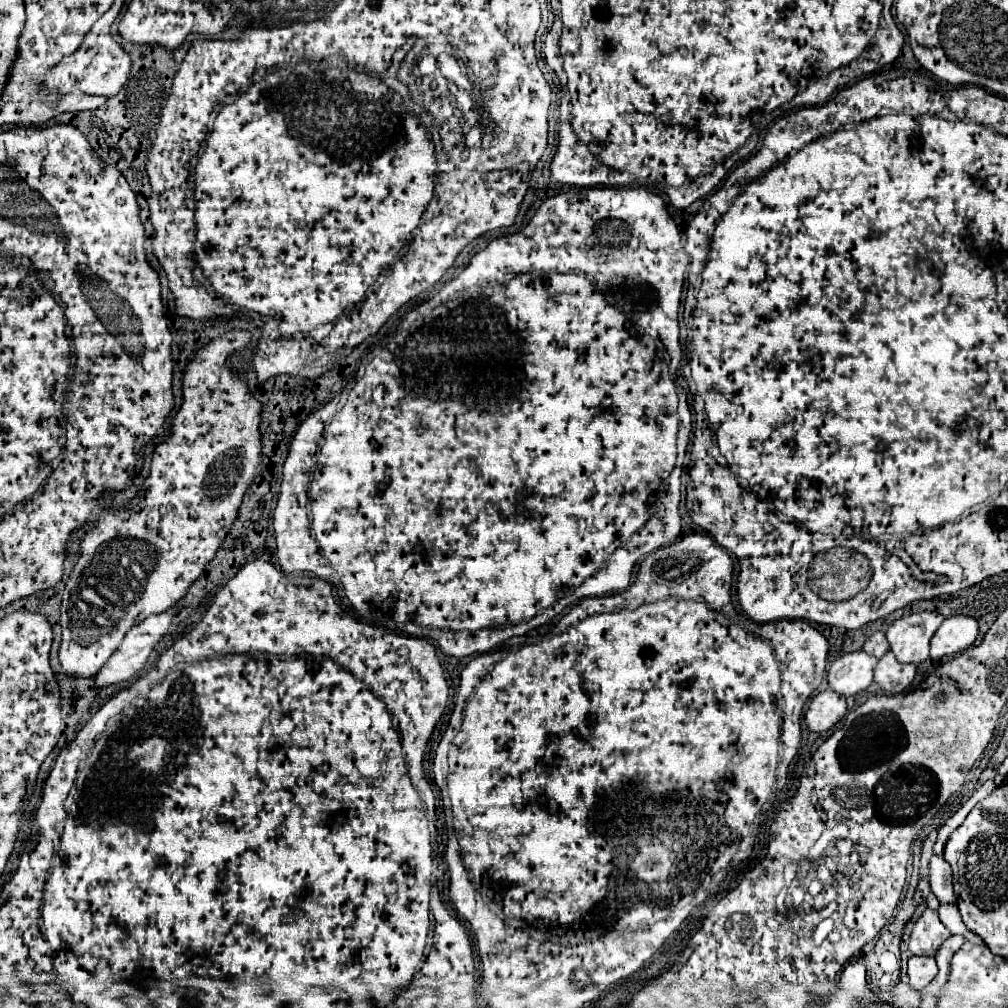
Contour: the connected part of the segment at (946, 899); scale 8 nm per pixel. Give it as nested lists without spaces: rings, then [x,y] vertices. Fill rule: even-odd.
[[[933,855],[929,861],[929,881],[931,881],[931,891],[935,893],[941,905],[957,905],[957,897],[951,885],[951,867],[939,855]]]

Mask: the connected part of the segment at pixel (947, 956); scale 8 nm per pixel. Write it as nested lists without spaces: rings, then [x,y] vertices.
[[[951,935],[951,937],[939,947],[939,951],[937,951],[937,955],[935,955],[937,965],[939,965],[939,973],[937,973],[937,977],[935,977],[935,979],[931,981],[931,985],[929,985],[931,991],[939,991],[939,989],[949,981],[949,963],[951,963],[953,955],[961,949],[963,943],[965,943],[965,939],[963,939],[961,935]]]

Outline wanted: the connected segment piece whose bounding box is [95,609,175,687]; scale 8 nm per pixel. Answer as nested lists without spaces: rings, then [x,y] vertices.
[[[163,611],[161,615],[151,615],[149,619],[135,625],[125,639],[121,641],[119,649],[113,653],[109,663],[97,673],[97,685],[107,687],[119,681],[133,677],[139,669],[145,667],[151,651],[157,647],[161,637],[167,633],[173,621],[173,611]]]

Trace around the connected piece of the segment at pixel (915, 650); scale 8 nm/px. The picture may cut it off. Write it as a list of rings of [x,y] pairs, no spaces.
[[[921,611],[901,617],[887,629],[887,641],[899,663],[921,663],[929,657],[929,641],[943,623],[943,615]]]

